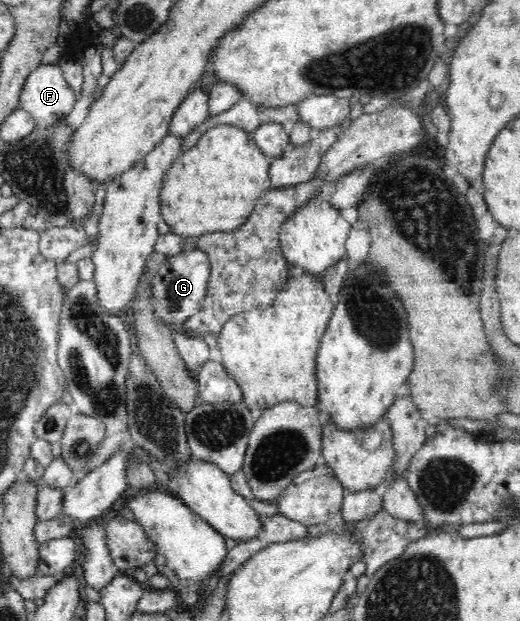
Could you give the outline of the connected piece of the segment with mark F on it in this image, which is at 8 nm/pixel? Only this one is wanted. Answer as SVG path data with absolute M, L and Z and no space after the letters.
M41 63L27 76L19 106L33 116L37 128L45 129L66 122L78 97L59 63Z

